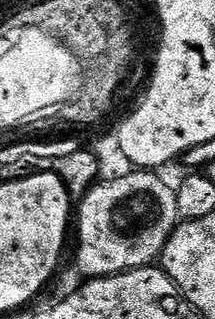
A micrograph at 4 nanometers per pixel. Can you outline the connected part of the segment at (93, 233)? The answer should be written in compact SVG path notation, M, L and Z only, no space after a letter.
M135 169L131 174L125 177L117 177L116 179L105 179L95 184L91 188L91 192L83 198L77 207L77 223L79 219L79 271L83 277L87 279L100 279L106 275L119 275L123 271L130 271L137 267L152 266L162 256L165 245L169 241L169 237L175 232L181 220L179 210L177 209L177 197L175 196L176 188L171 187L162 179L162 174L156 173L151 169Z

